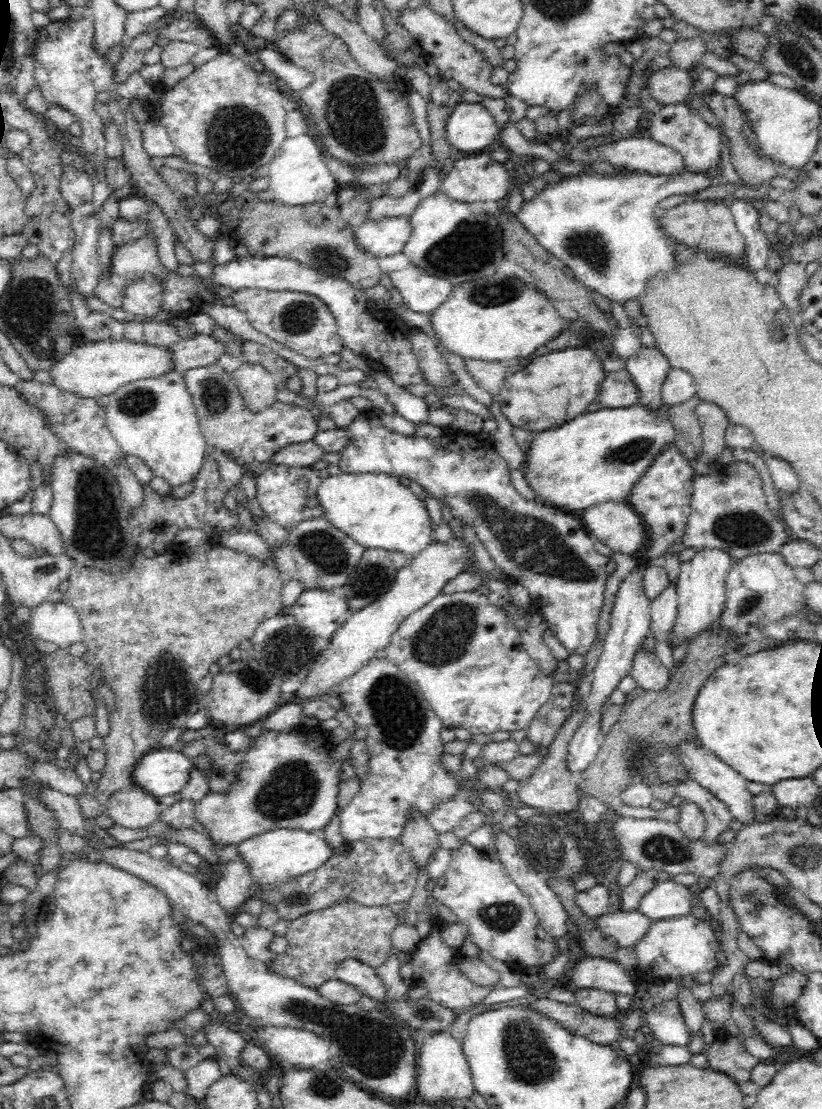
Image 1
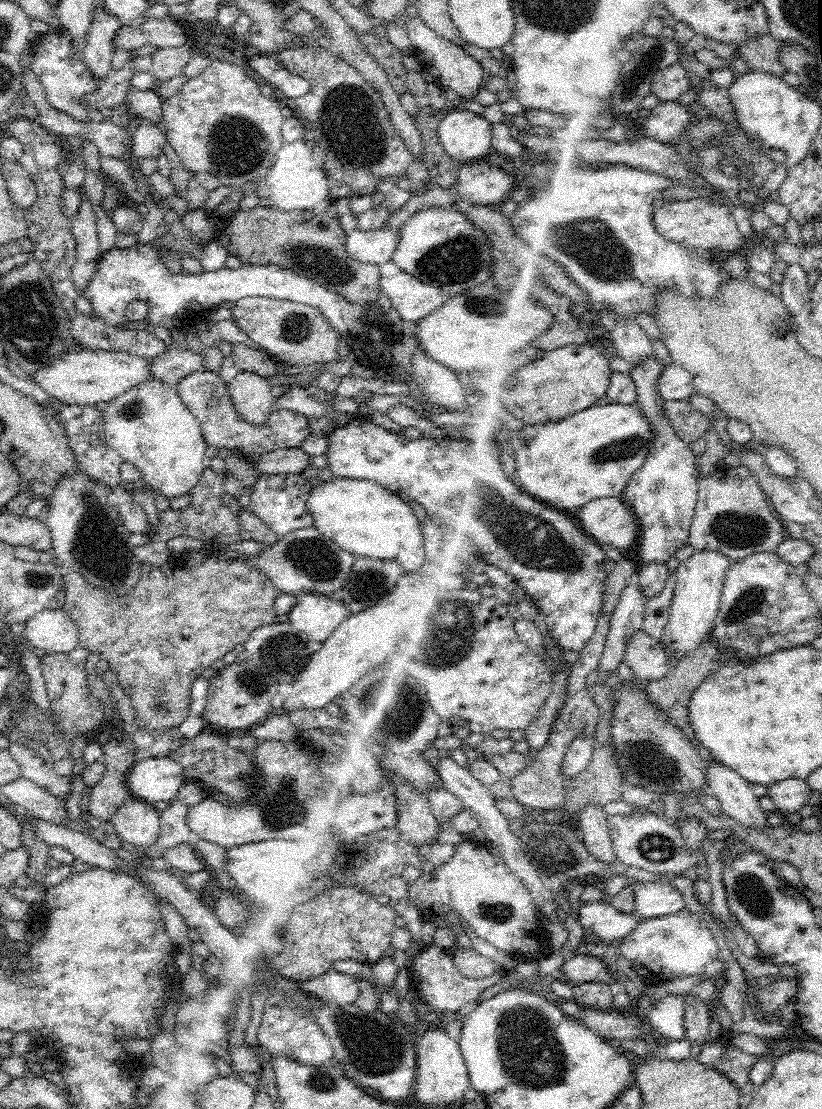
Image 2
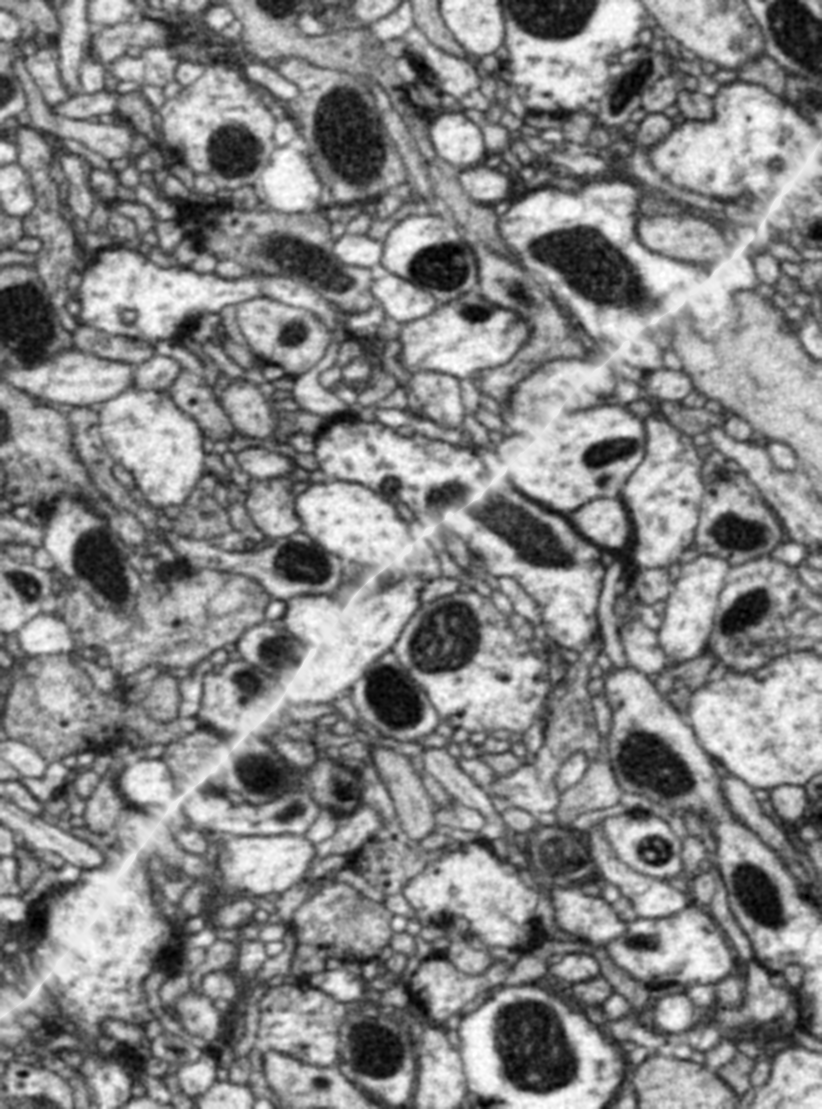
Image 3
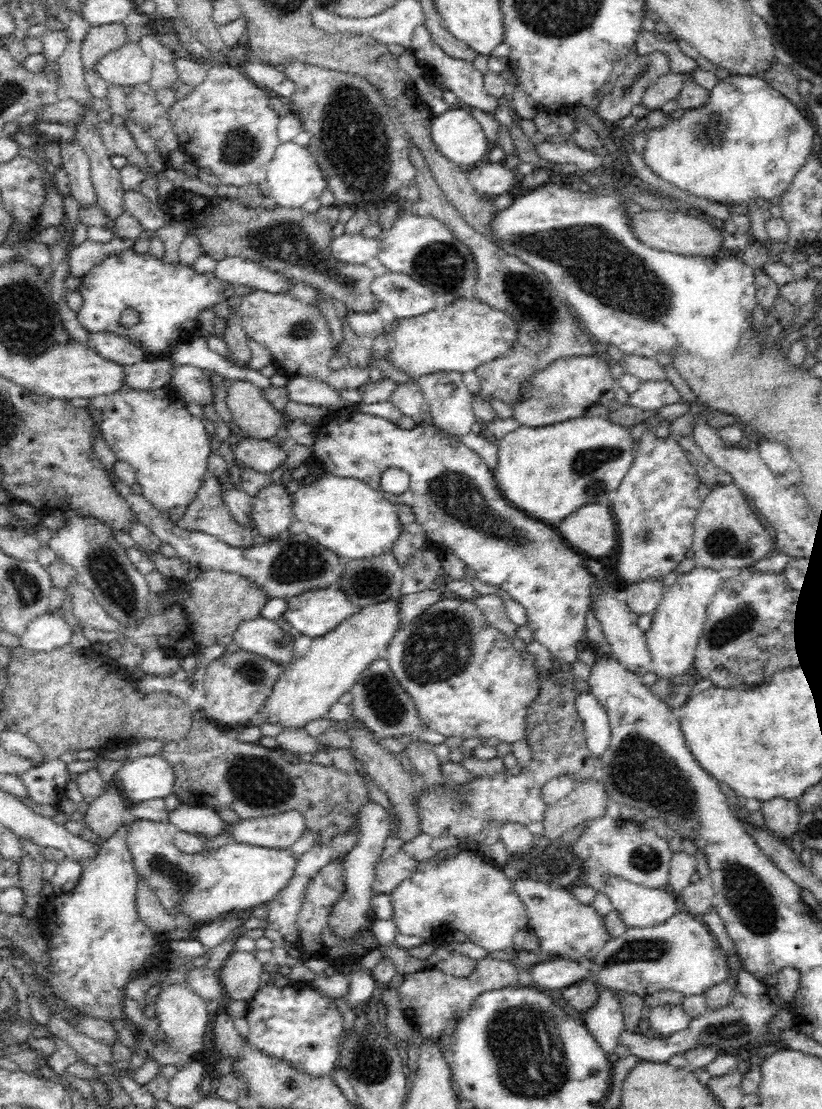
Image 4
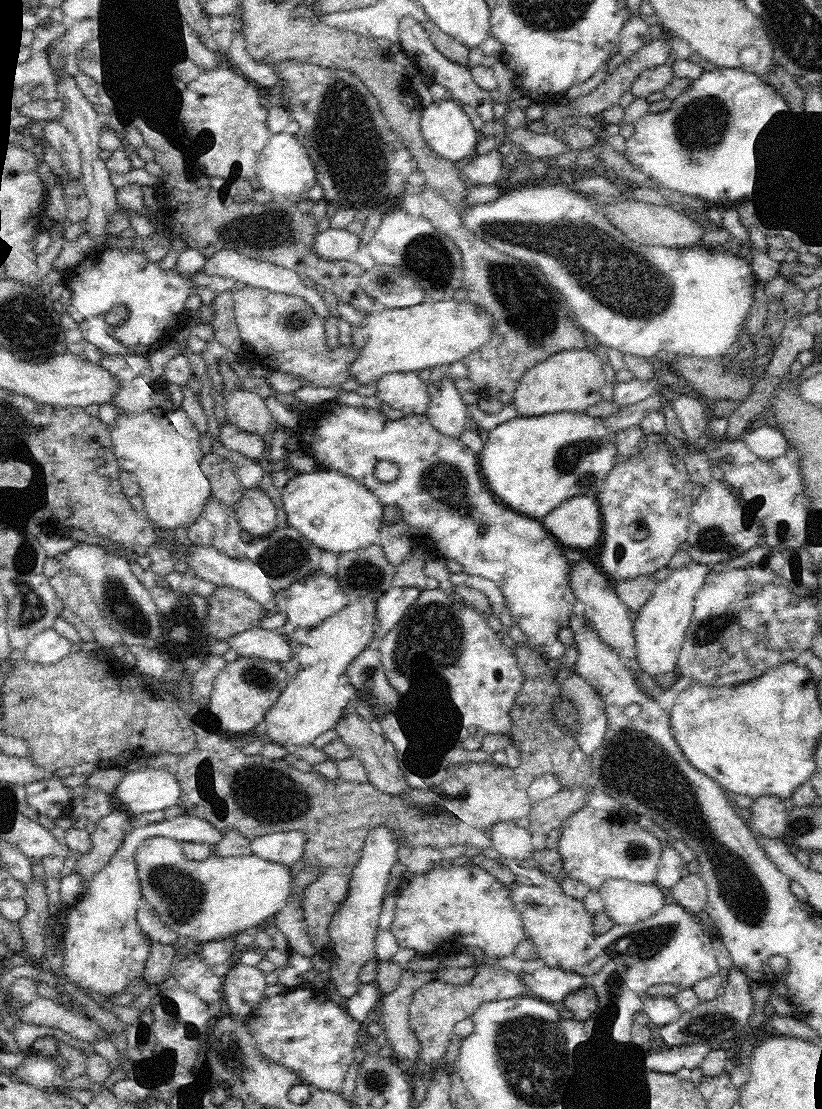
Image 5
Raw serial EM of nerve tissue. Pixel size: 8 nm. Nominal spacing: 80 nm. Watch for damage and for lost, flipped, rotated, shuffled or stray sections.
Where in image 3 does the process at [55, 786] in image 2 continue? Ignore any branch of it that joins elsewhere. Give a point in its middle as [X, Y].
[30, 763]

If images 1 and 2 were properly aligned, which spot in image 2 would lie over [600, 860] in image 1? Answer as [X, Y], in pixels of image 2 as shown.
[602, 855]

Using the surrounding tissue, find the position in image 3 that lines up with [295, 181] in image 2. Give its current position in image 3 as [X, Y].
[291, 182]

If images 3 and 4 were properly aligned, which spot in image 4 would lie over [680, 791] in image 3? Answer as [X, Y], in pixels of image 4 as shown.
[674, 797]

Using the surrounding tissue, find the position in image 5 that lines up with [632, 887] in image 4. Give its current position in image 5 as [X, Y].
[624, 877]

